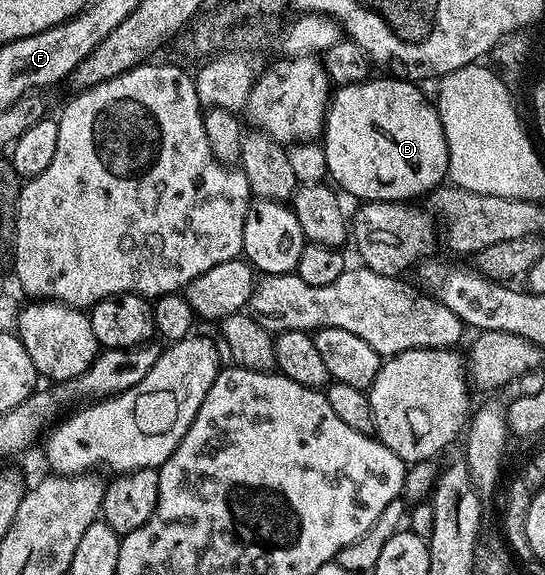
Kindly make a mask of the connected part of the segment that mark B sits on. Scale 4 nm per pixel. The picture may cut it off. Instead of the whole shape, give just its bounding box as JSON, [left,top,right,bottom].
[321,76,447,202]

